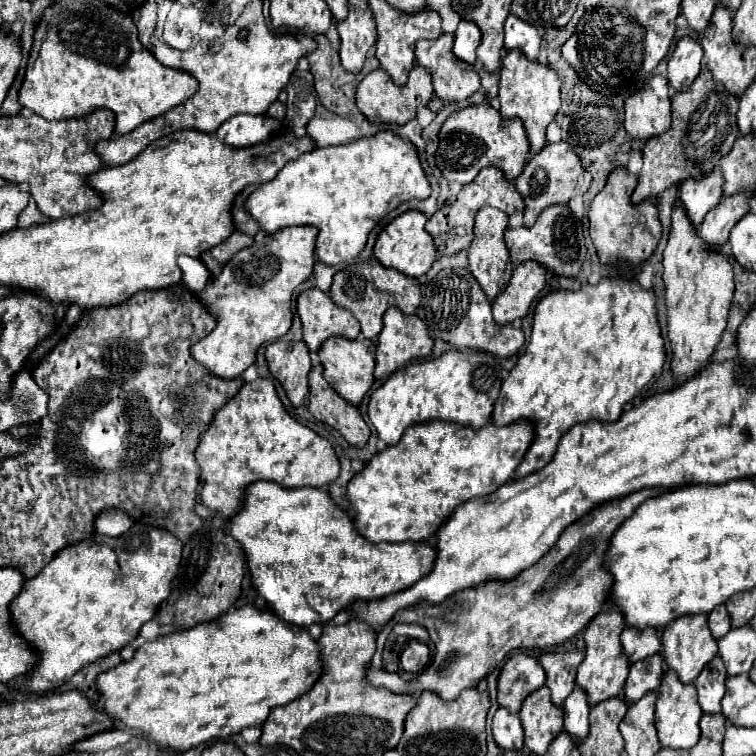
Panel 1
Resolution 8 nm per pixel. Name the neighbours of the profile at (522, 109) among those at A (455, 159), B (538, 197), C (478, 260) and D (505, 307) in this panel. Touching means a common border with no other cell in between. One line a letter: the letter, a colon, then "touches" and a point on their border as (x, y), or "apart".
A: touches (522, 124)
B: touches (539, 150)
C: apart
D: apart

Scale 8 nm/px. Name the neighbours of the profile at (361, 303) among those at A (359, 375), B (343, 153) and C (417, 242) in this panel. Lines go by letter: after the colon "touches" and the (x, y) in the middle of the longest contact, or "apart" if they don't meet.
A: touches (368, 339)
B: touches (348, 261)
C: touches (394, 268)

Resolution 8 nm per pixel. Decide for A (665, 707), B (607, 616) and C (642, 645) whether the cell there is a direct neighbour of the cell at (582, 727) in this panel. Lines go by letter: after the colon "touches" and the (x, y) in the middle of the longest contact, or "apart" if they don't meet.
A: apart
B: touches (584, 692)
C: apart

